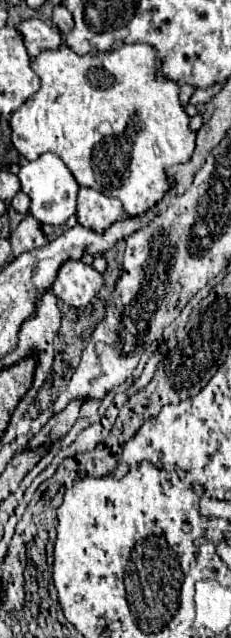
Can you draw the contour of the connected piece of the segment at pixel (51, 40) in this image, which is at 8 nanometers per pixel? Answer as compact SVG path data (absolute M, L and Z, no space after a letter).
M26 19L18 25L18 31L24 35L28 55L38 57L42 51L56 51L62 47L60 31L48 27L40 19Z

